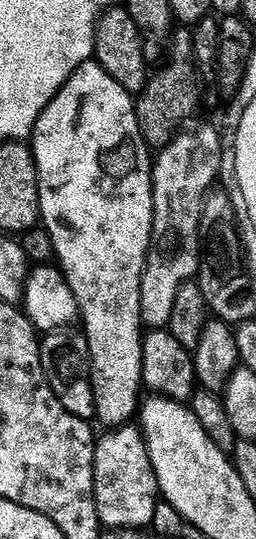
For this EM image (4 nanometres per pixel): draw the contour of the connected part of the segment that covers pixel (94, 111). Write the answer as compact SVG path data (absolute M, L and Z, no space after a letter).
M89 62L81 66L62 86L62 90L46 106L44 113L38 118L34 135L30 140L32 153L36 156L36 169L40 179L40 219L42 226L50 234L54 242L56 260L64 279L72 288L76 298L79 317L84 320L82 335L88 339L88 357L92 360L92 385L96 399L96 420L104 423L108 430L115 430L127 425L128 420L137 415L142 404L142 385L144 371L142 370L142 350L144 349L145 329L140 318L140 283L144 273L144 263L148 261L148 249L152 247L152 223L154 222L154 194L152 193L152 166L154 163L150 145L145 140L140 123L136 117L136 106L133 93L128 92L113 78L98 62Z

